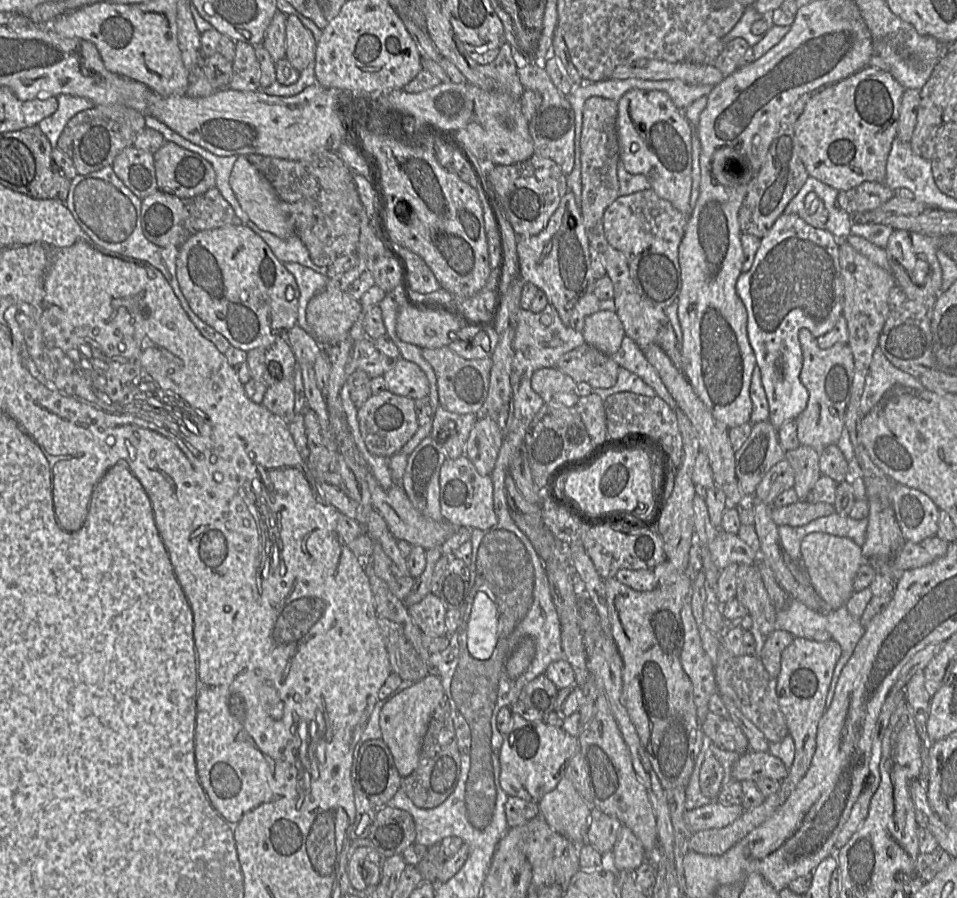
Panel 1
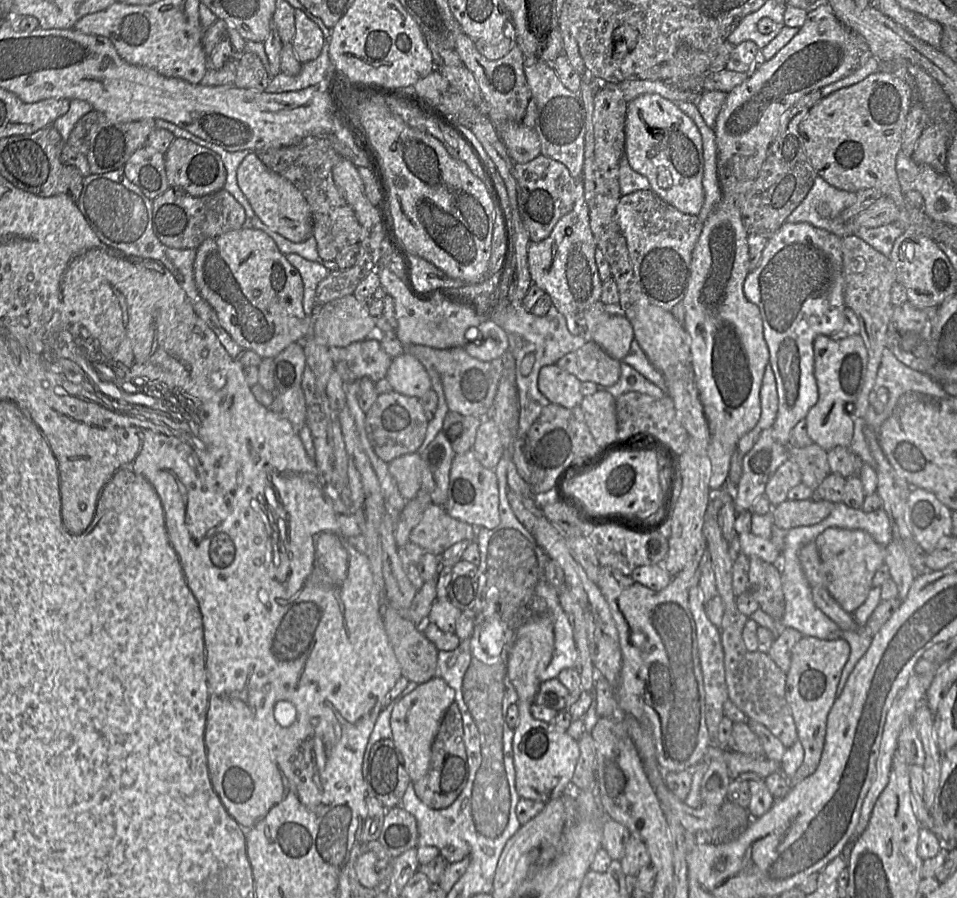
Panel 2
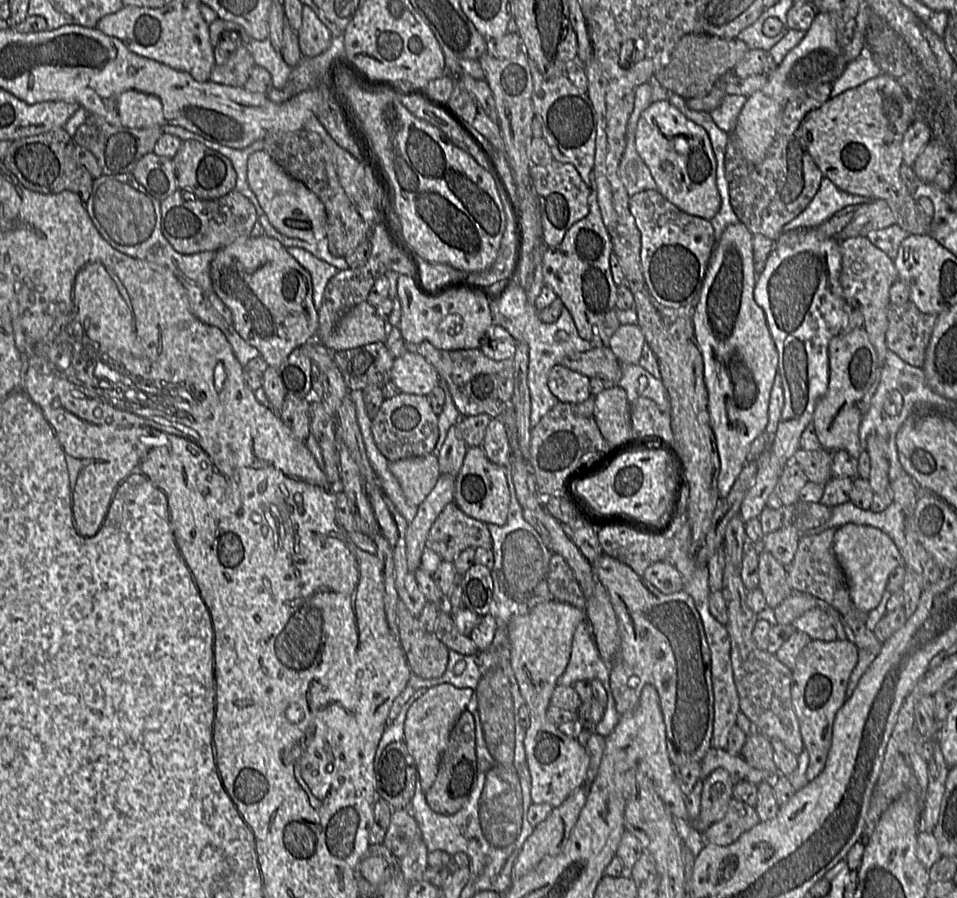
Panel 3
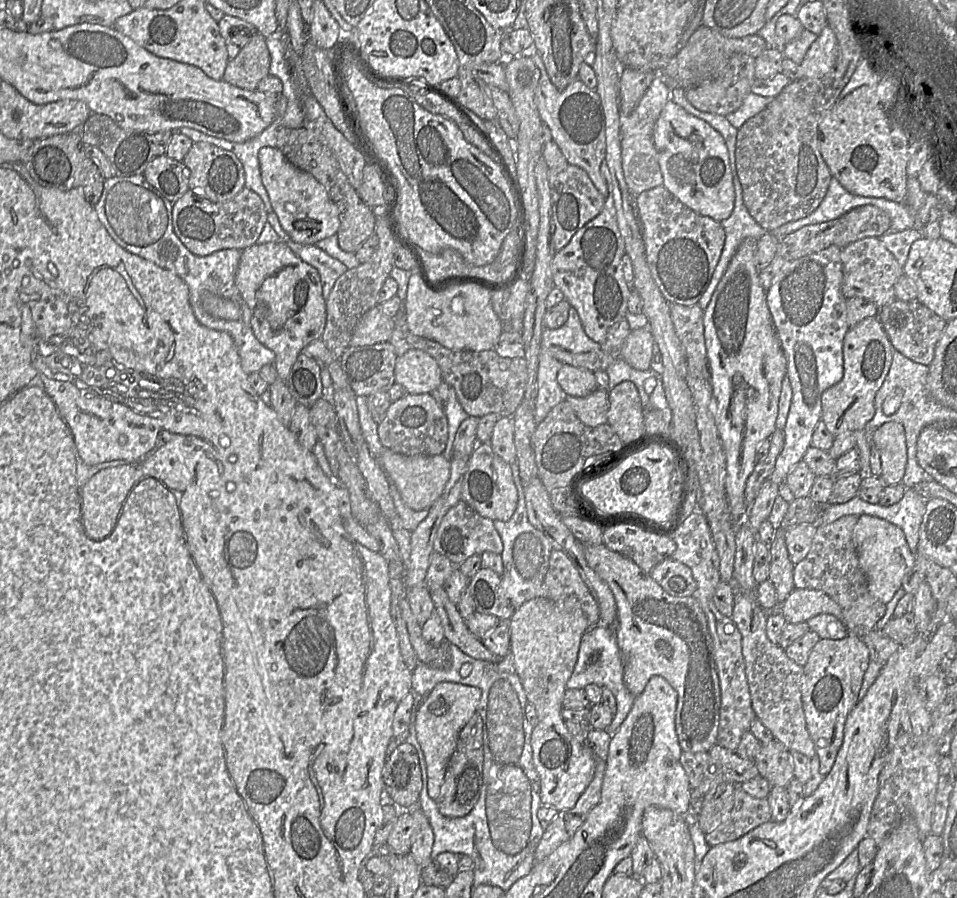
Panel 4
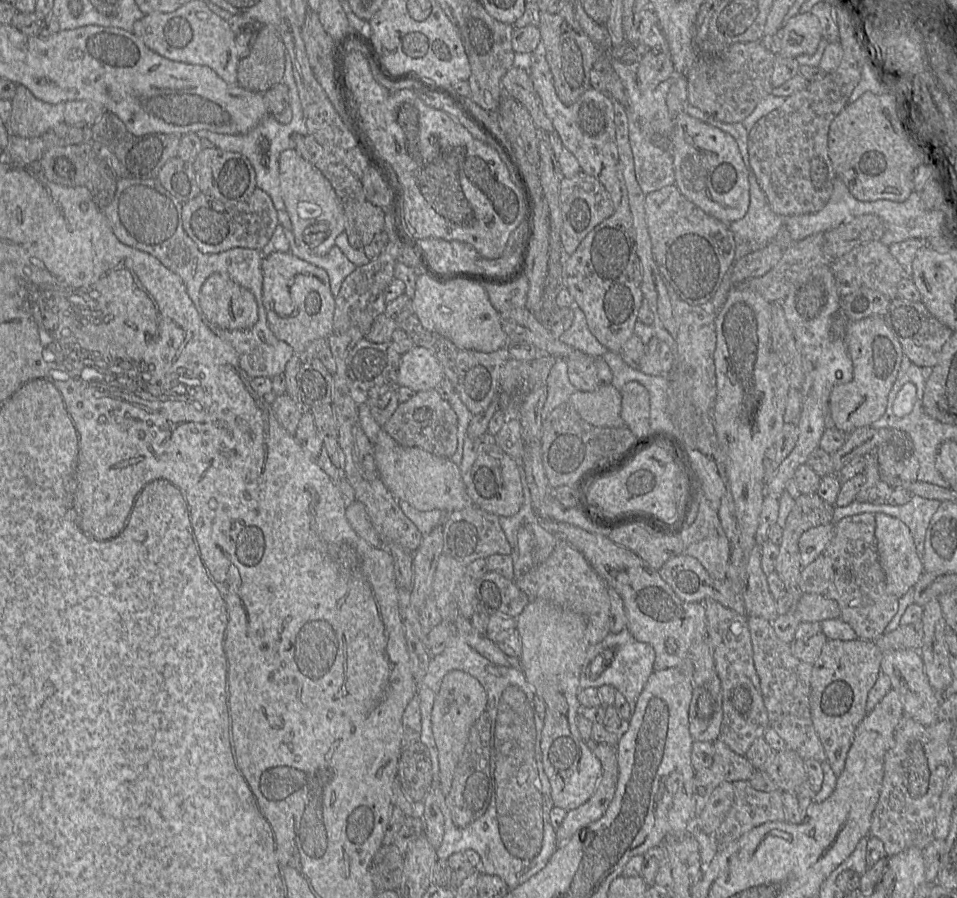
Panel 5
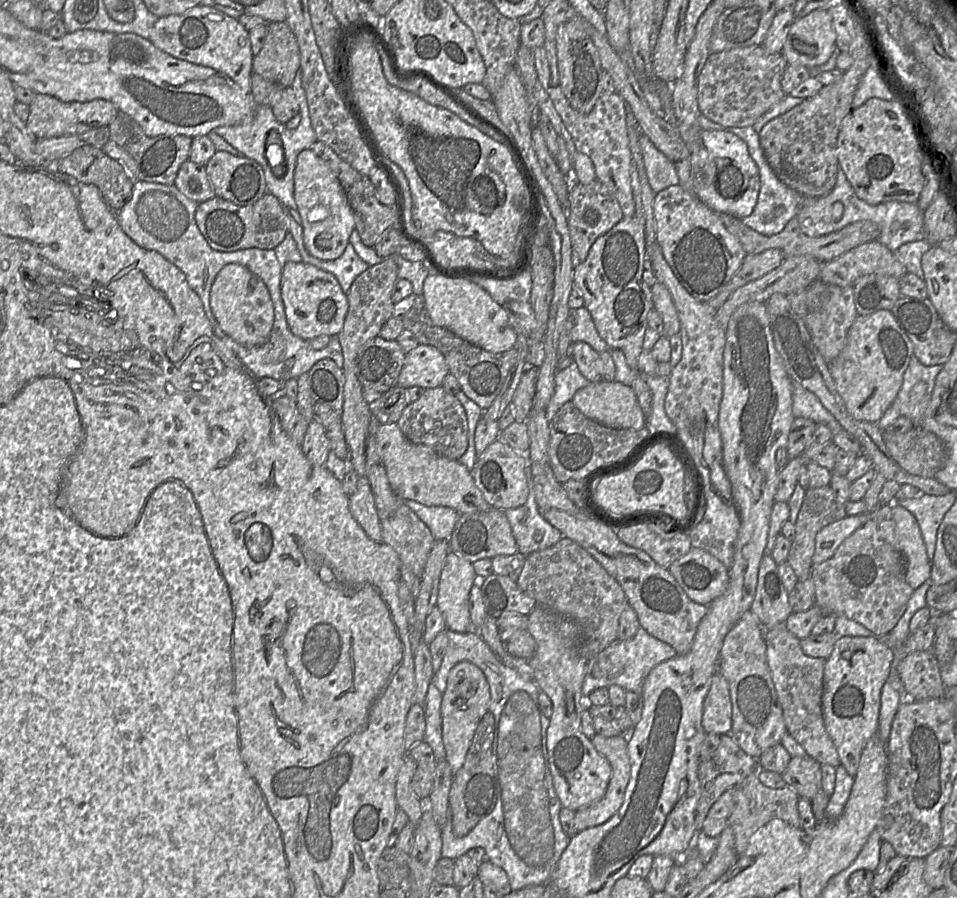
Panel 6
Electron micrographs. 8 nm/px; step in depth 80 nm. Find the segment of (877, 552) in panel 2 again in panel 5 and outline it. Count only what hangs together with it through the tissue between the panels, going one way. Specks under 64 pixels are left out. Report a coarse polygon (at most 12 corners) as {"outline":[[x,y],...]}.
{"outline":[[875,520],[887,590],[900,598],[923,574],[923,561],[903,521]]}

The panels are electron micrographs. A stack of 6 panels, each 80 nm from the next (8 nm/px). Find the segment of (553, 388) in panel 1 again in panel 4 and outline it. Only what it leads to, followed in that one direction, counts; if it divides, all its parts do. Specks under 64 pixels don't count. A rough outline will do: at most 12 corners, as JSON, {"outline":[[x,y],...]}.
{"outline":[[563,364],[557,382],[567,396],[597,389],[595,373]]}

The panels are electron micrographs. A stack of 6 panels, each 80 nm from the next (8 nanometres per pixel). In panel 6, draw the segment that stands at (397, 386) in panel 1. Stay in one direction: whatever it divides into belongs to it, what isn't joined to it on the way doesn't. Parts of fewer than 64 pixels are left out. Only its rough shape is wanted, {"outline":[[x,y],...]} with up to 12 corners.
{"outline":[[436,347],[405,354],[397,386],[436,388],[449,374]]}

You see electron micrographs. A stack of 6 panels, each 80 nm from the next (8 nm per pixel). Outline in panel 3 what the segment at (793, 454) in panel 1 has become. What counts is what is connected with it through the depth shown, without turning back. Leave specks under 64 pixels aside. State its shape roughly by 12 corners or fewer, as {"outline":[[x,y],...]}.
{"outline":[[799,449],[793,457],[810,482],[832,477],[832,454]]}

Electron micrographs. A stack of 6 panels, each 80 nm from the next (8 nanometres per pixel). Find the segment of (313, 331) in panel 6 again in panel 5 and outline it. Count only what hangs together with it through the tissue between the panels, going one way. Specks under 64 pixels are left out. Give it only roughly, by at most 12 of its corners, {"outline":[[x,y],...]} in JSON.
{"outline":[[291,252],[265,255],[260,304],[293,348],[330,335],[335,297],[326,271]]}

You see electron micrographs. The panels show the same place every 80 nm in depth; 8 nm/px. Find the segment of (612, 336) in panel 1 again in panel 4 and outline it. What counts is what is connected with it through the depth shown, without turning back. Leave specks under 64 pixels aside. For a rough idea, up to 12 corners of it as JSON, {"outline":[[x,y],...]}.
{"outline":[[649,329],[631,330],[620,357],[649,370],[654,343]]}

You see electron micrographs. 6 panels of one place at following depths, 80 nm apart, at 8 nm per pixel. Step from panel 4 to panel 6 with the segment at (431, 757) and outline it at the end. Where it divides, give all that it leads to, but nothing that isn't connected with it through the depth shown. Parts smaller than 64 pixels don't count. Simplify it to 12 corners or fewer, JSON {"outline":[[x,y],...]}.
{"outline":[[475,664],[449,671],[440,711],[445,760],[454,775],[489,712]]}

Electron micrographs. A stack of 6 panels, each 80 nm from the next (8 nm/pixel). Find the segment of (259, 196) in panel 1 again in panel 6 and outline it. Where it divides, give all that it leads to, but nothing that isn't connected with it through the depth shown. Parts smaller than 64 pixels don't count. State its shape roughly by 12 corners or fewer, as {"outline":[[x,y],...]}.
{"outline":[[297,156],[293,197],[308,253],[339,258],[354,230],[336,175]]}

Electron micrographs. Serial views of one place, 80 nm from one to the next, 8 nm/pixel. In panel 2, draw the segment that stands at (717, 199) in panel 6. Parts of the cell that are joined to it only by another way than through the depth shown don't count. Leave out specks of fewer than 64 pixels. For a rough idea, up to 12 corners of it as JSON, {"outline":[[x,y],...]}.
{"outline":[[658,94],[628,102],[624,156],[682,213],[705,200],[702,137]]}

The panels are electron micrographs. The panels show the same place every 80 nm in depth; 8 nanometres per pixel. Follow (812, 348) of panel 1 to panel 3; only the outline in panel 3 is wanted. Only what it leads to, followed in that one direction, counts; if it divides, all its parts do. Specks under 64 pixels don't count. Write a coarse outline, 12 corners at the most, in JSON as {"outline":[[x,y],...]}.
{"outline":[[864,327],[831,339],[812,424],[858,460],[859,404],[882,366]]}

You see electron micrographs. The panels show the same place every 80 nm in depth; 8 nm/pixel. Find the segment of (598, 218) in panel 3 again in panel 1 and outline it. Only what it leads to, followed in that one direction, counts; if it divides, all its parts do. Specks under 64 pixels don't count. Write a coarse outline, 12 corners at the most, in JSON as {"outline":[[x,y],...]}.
{"outline":[[571,191],[539,234],[518,239],[519,277],[567,327],[596,281]]}

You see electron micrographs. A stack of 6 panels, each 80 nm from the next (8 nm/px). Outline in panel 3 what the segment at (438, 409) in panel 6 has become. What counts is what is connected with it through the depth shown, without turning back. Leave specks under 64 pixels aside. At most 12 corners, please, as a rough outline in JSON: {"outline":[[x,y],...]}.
{"outline":[[424,395],[383,401],[371,421],[388,461],[436,453],[438,415]]}

